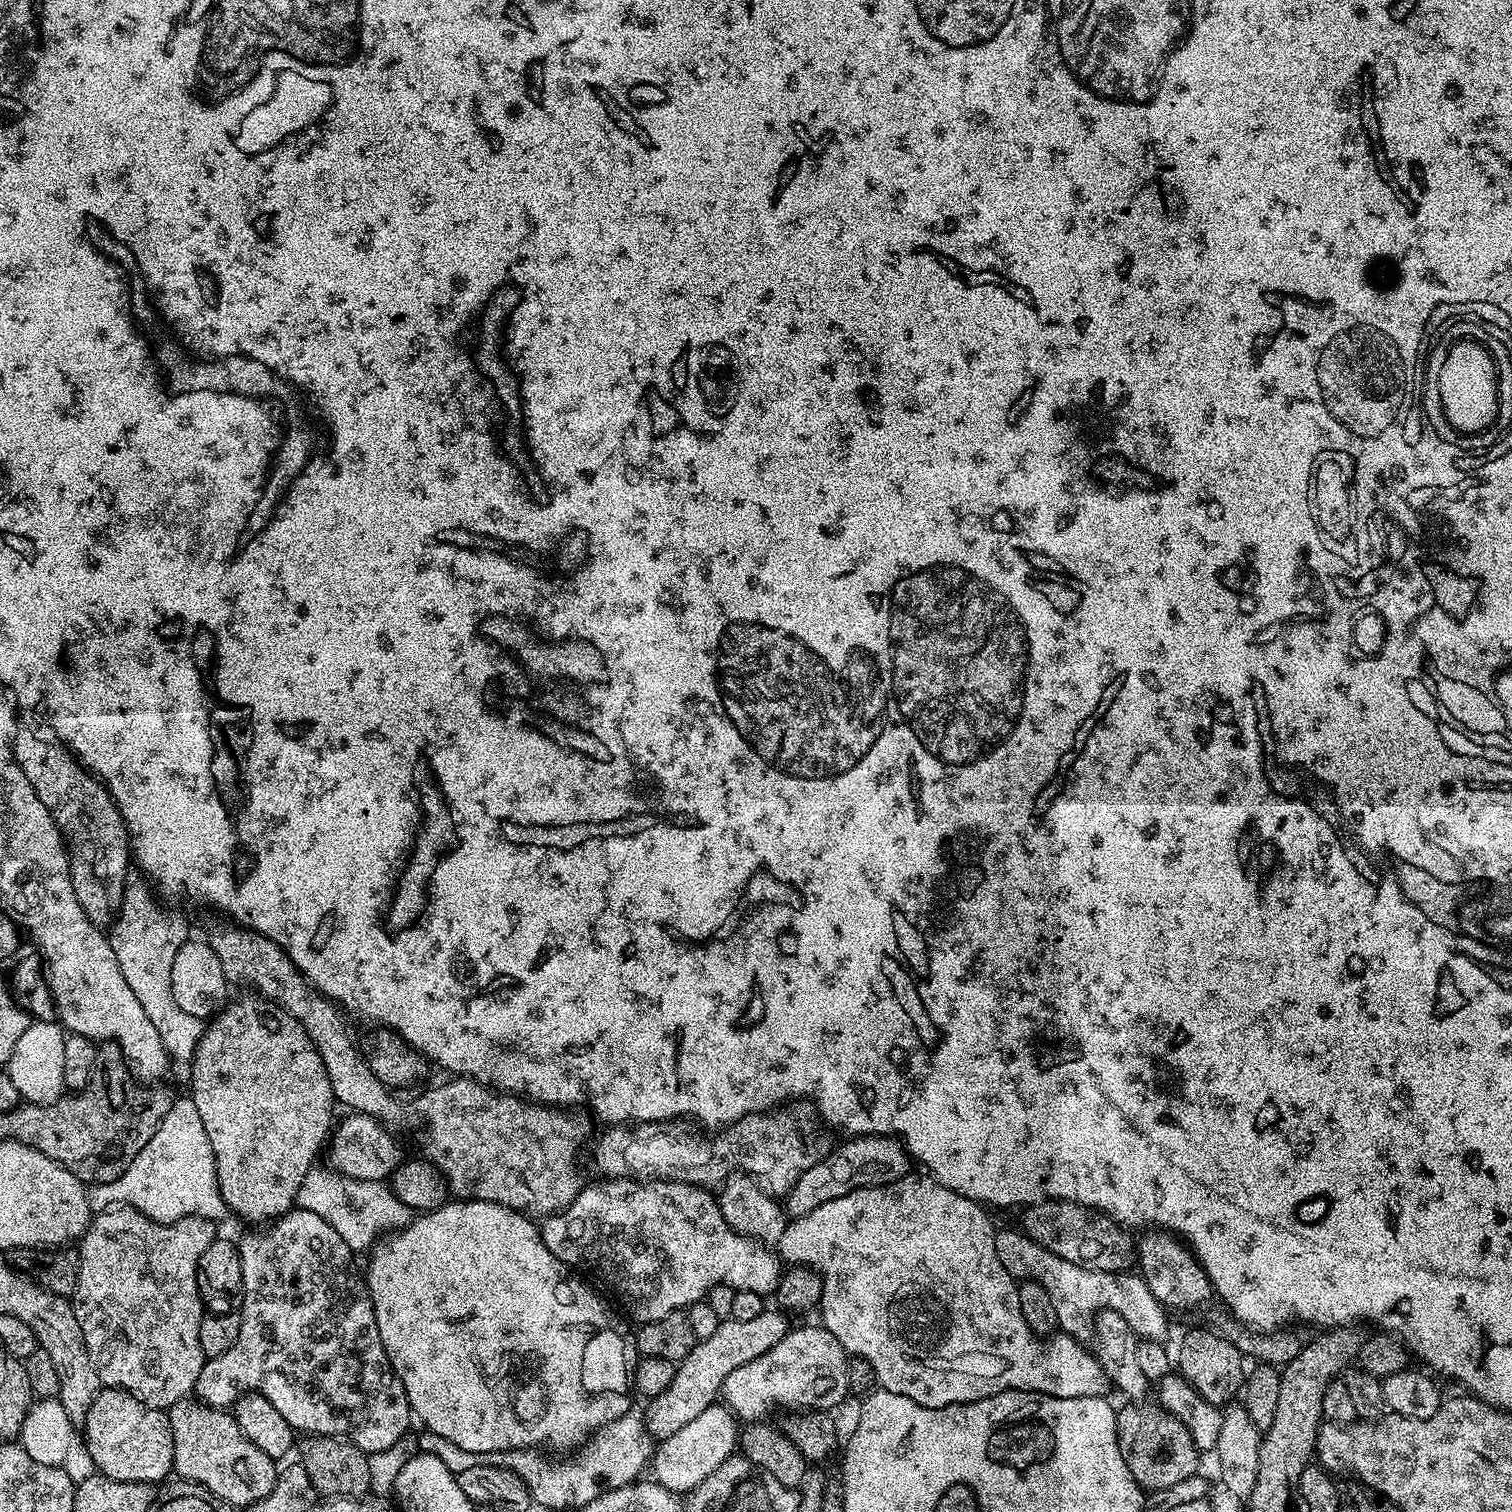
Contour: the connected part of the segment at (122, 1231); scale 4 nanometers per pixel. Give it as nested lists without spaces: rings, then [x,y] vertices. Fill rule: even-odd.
[[[113,1206],[103,1212],[97,1212],[93,1215],[92,1222],[85,1230],[82,1239],[78,1244],[80,1254],[80,1269],[78,1270],[78,1282],[76,1290],[72,1293],[70,1299],[72,1309],[78,1318],[78,1326],[82,1326],[82,1338],[86,1342],[86,1350],[90,1354],[90,1362],[98,1374],[101,1385],[105,1388],[121,1388],[123,1392],[130,1393],[134,1398],[138,1398],[148,1408],[169,1409],[178,1401],[193,1395],[198,1374],[202,1370],[206,1359],[202,1350],[202,1342],[198,1342],[198,1326],[206,1314],[206,1308],[200,1301],[200,1292],[202,1293],[202,1281],[200,1275],[200,1259],[210,1246],[212,1240],[217,1239],[217,1225],[211,1220],[201,1216],[187,1216],[181,1220],[176,1220],[173,1224],[159,1224],[150,1218],[146,1218],[136,1208],[127,1206]]]

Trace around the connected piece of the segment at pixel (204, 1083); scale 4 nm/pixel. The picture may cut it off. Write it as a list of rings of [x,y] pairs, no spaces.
[[[248,994],[245,1000],[236,1000],[232,1005],[230,1004],[211,1017],[210,1023],[205,1027],[201,1040],[196,1046],[196,1052],[190,1061],[190,1067],[192,1067],[190,1098],[194,1102],[195,1108],[198,1109],[198,1118],[202,1118],[202,1126],[206,1126],[206,1138],[210,1138],[210,1146],[214,1150],[214,1158],[216,1159],[218,1186],[229,1213],[233,1217],[236,1215],[238,1219],[245,1220],[248,1226],[264,1226],[273,1220],[279,1220],[281,1216],[292,1211],[296,1203],[298,1186],[302,1186],[306,1174],[317,1163],[316,1155],[319,1152],[321,1155],[322,1149],[333,1131],[332,1087],[330,1086],[330,1078],[326,1078],[326,1066],[322,1066],[322,1058],[318,1054],[314,1042],[310,1042],[304,1027],[290,1013],[279,1008],[277,1004],[271,1004],[269,1000],[255,994]]]

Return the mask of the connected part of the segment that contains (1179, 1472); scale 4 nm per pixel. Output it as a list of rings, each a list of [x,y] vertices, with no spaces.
[[[1128,1402],[1125,1408],[1122,1407],[1116,1414],[1116,1437],[1118,1438],[1118,1450],[1122,1450],[1122,1458],[1134,1474],[1134,1478],[1139,1482],[1140,1487],[1148,1492],[1166,1490],[1170,1486],[1175,1486],[1185,1478],[1197,1475],[1200,1469],[1201,1449],[1197,1448],[1194,1438],[1190,1438],[1190,1430],[1178,1422],[1170,1413],[1159,1405],[1148,1404],[1149,1402]]]

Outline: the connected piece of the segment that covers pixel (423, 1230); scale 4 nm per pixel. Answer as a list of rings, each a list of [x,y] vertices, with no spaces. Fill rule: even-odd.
[[[452,1198],[434,1212],[417,1215],[411,1224],[389,1235],[385,1244],[377,1243],[370,1252],[372,1257],[368,1260],[366,1283],[368,1297],[374,1306],[374,1318],[378,1322],[378,1338],[382,1338],[390,1366],[406,1390],[412,1415],[417,1421],[421,1420],[434,1435],[441,1436],[446,1443],[464,1452],[491,1454],[536,1450],[541,1447],[539,1444],[549,1444],[556,1452],[564,1452],[567,1448],[576,1450],[587,1444],[607,1424],[630,1412],[628,1407],[634,1397],[632,1375],[638,1359],[633,1329],[628,1329],[611,1312],[613,1309],[591,1283],[573,1274],[567,1264],[550,1254],[546,1242],[540,1236],[540,1228],[532,1224],[535,1223],[524,1213],[498,1202]]]

